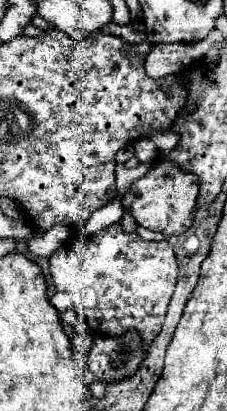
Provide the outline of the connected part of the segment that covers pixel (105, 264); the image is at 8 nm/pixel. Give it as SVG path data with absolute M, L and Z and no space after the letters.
M119 223L107 227L99 235L89 235L77 241L67 241L59 247L51 259L51 277L57 291L69 291L81 297L83 311L81 319L87 323L95 335L121 335L127 329L137 329L145 343L151 343L163 327L167 305L175 291L177 281L177 261L173 247L167 241L145 241L135 233L125 233Z

